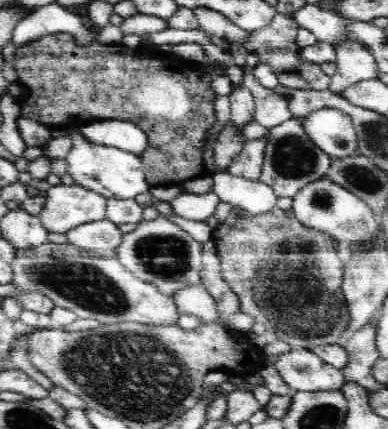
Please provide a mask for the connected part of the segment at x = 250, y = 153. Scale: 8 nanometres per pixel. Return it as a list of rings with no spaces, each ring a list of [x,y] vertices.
[[[268,135],[261,139],[246,140],[242,152],[232,159],[226,171],[232,176],[259,180],[267,143]]]

